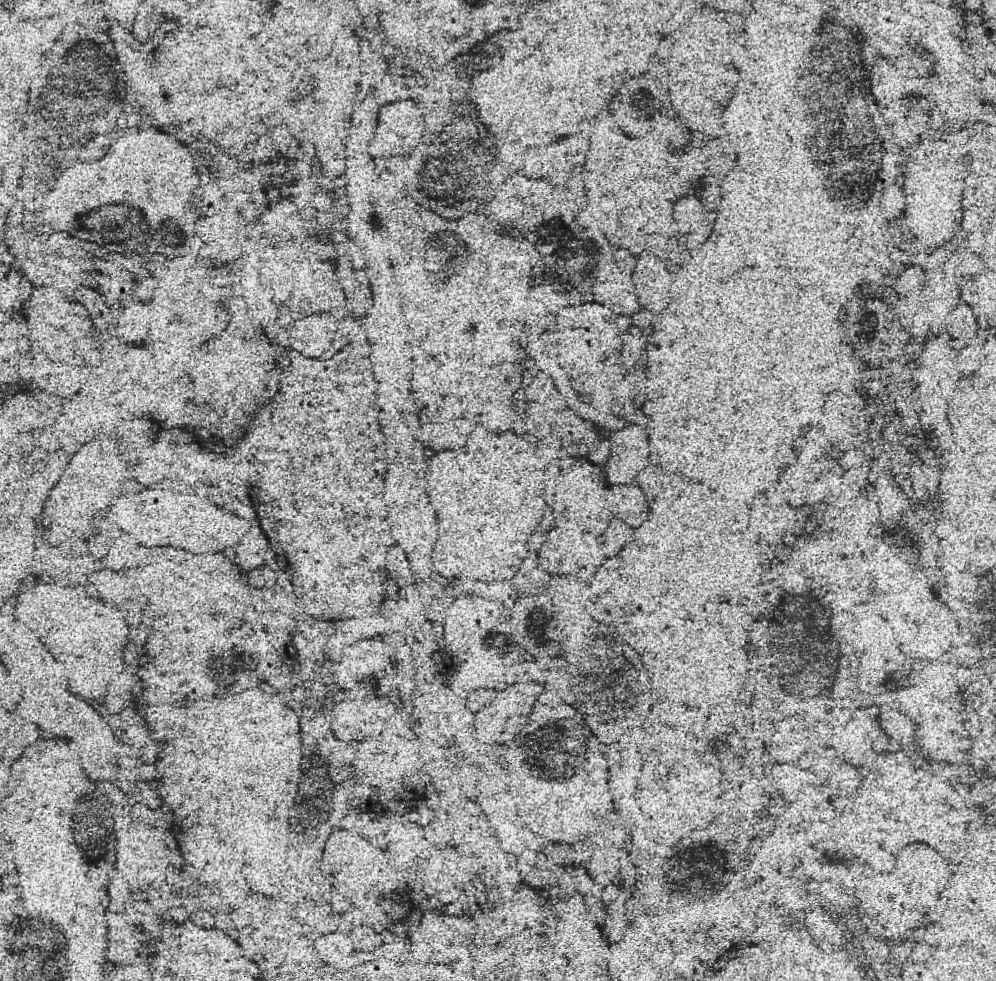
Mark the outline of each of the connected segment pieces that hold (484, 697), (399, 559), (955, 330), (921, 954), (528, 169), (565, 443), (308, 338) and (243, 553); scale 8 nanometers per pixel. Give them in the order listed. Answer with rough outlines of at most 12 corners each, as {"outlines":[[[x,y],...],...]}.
{"outlines":[[[477,690],[473,692],[465,708],[475,714],[487,708],[495,690]],[[393,546],[387,580],[409,590],[415,574],[401,548]],[[961,304],[947,314],[947,334],[965,342],[975,340],[977,318]],[[921,940],[913,948],[915,962],[933,956],[933,948]],[[529,148],[523,154],[523,176],[539,178],[539,152]],[[553,380],[525,388],[531,446],[587,454],[603,436],[565,406]],[[331,314],[297,320],[289,346],[321,360],[331,348],[337,320]],[[251,520],[235,546],[235,562],[247,572],[261,566],[269,546]]]}

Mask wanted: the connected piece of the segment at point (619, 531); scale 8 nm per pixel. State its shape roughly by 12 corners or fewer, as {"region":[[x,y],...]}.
{"region":[[615,518],[599,538],[605,558],[617,556],[633,530]]}

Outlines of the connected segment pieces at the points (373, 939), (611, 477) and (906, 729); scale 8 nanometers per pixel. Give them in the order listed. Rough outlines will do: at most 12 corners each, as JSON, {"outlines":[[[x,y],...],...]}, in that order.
{"outlines":[[[357,926],[349,934],[353,950],[367,952],[381,944],[369,926]],[[635,424],[607,436],[609,486],[633,484],[651,444]],[[891,704],[879,708],[879,728],[899,744],[913,740],[915,724]]]}

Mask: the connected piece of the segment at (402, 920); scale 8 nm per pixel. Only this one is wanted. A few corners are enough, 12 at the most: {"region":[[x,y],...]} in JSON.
{"region":[[335,828],[321,872],[339,896],[407,936],[423,900],[391,858]]}

